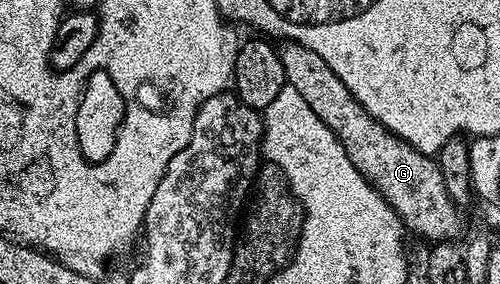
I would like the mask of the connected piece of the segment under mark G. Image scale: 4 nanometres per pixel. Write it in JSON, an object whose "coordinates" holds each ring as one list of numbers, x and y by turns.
{"coordinates":[[285,39,276,46,276,51,279,55,279,63,283,63,287,84,295,87,295,91,299,91,299,95,303,95,303,99,311,107,311,111,315,111,315,115,319,115,319,119,323,119,323,123,327,123,327,127,331,127,331,131,343,143,351,163,355,163,357,170,381,190,387,203,401,217,401,224,405,226,406,230,412,234,413,232,418,233,421,237,429,236,430,242,433,243,457,239,461,233,462,210,454,205,451,195,447,195,441,182,440,168,429,169,430,154,419,152,415,147,411,147,411,143,399,139,390,129,383,127,383,123,376,121,359,104,355,95,351,95,351,91,347,91,347,83,343,83,343,79,339,79,339,75,335,75,335,71,331,71,331,67,327,67,327,62,319,55,315,55,315,51,311,51,311,47,303,47,297,41]]}

